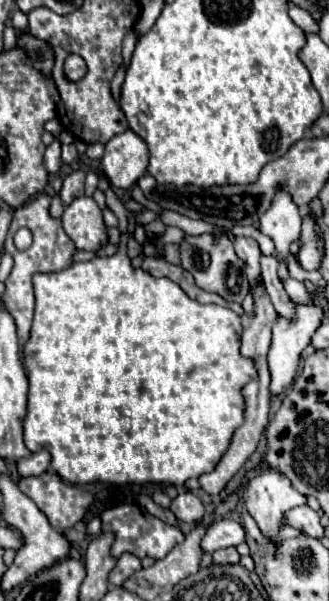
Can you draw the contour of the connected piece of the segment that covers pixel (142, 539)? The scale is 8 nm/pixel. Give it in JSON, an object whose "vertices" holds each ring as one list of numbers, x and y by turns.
{"vertices":[[118,505,112,509,106,509,102,513,102,531,116,533,116,541,112,545,112,555,118,559,122,553,132,553,136,557,152,557,152,559,164,559,168,551,184,541,184,533,180,527,168,525,160,521,158,517,150,515,142,507,136,505]]}

